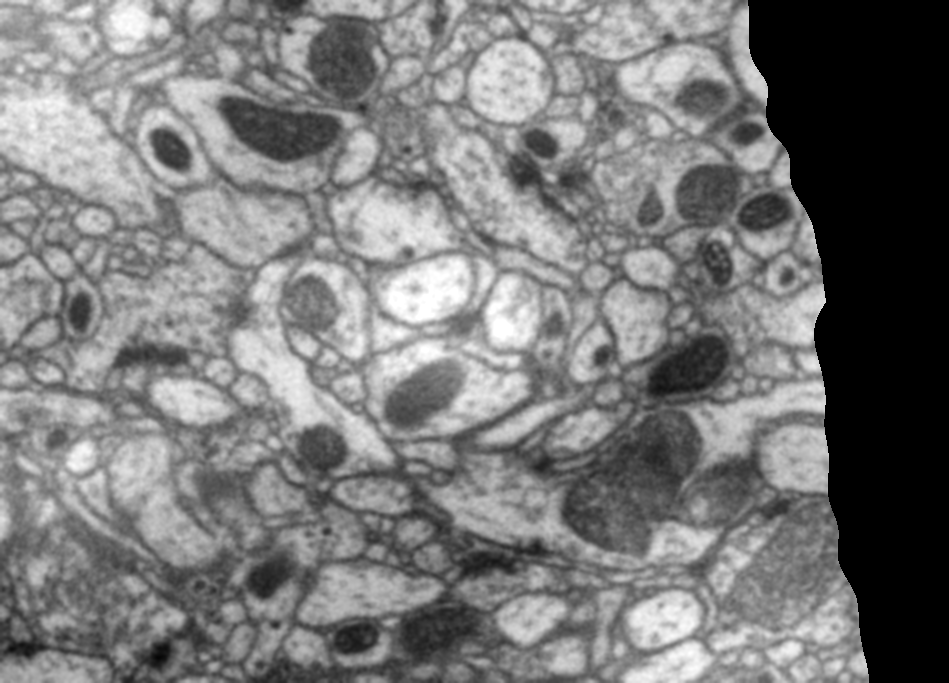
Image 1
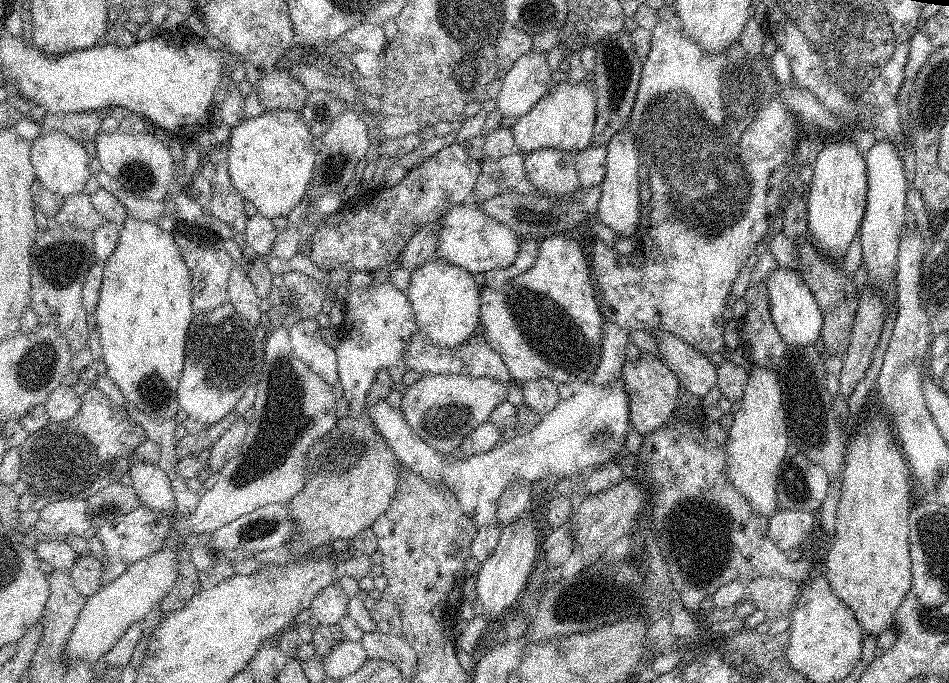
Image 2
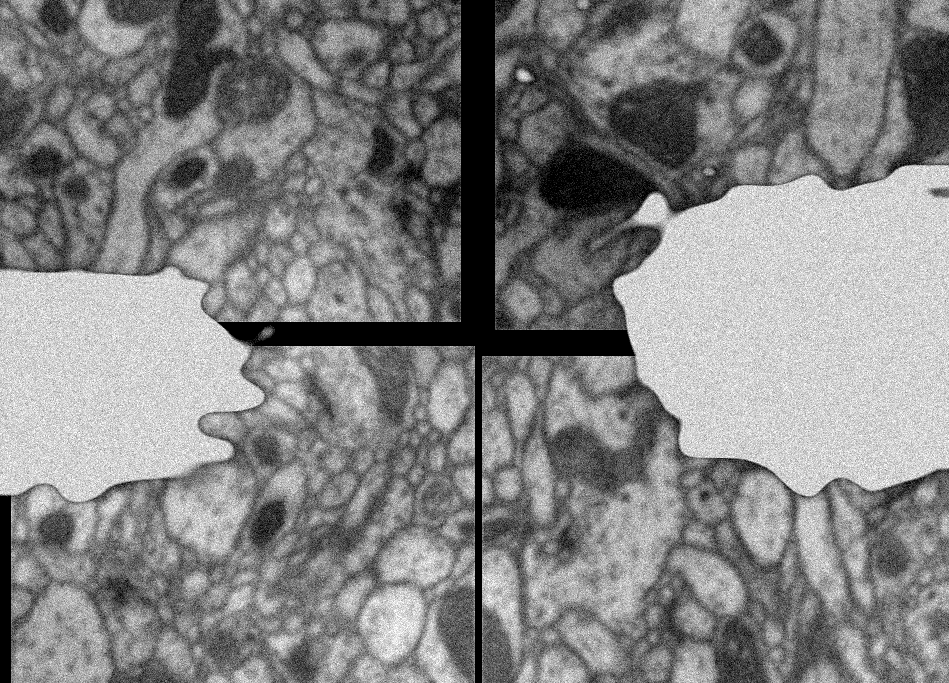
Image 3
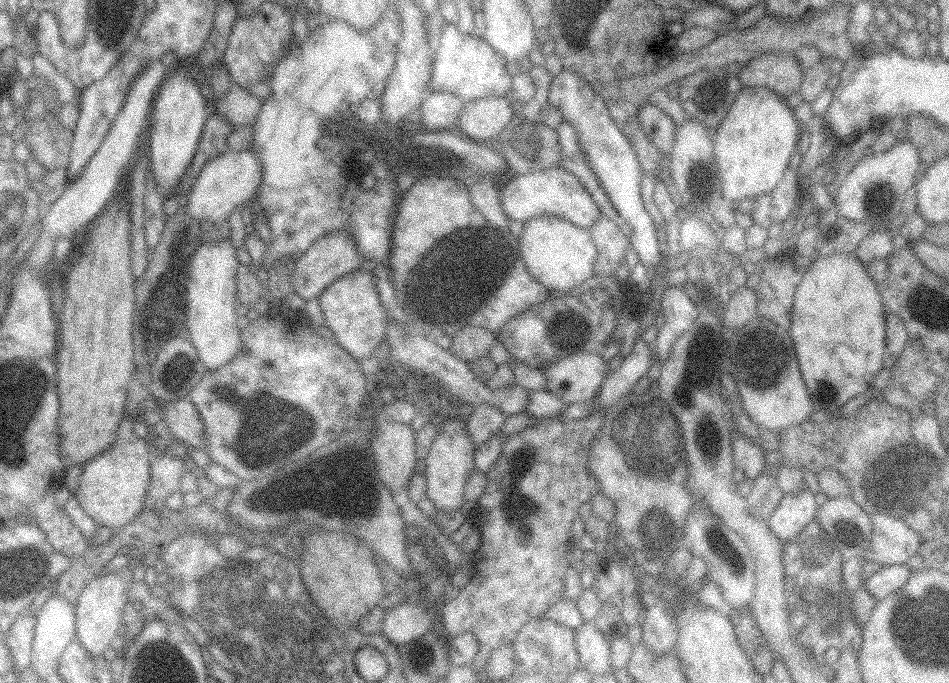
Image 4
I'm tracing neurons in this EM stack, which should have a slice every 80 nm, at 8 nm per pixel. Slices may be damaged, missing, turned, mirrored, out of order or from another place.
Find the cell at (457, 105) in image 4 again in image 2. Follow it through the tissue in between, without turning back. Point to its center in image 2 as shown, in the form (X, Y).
(590, 161)

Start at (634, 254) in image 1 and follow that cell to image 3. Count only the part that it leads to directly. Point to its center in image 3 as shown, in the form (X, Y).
(449, 396)

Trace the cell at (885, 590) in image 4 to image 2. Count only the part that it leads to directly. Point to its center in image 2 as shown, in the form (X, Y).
(56, 551)

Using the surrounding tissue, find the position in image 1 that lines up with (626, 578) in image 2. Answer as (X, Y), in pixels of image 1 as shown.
(229, 519)

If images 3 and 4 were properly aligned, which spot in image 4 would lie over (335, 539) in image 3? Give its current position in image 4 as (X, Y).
(630, 180)

